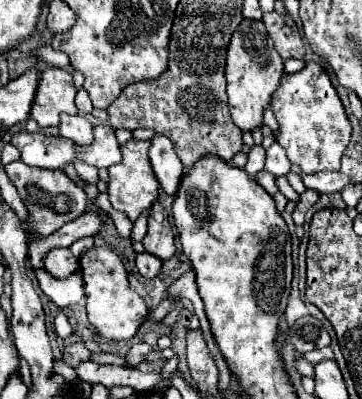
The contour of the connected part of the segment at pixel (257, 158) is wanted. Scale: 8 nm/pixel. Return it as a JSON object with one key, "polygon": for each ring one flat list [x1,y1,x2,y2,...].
{"polygon":[[255,145,255,147,247,153,247,157,249,157,249,161,247,161,247,165,245,165,245,171,247,171,251,177,253,177,255,173,263,171,263,167,265,167,265,149,263,149,263,147]]}

